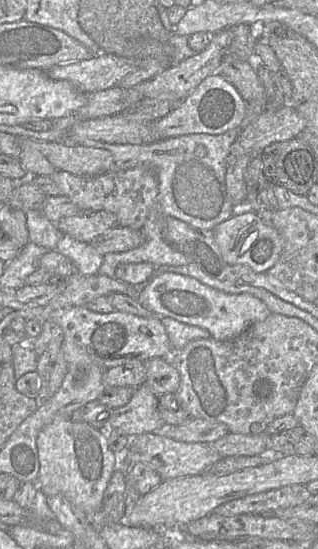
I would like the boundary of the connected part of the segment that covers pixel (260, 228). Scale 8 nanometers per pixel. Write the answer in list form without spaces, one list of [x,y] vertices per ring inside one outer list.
[[[254,211],[232,216],[217,225],[213,233],[227,264],[246,265],[256,273],[271,269],[278,261],[283,248],[283,240],[277,230],[267,225]]]

